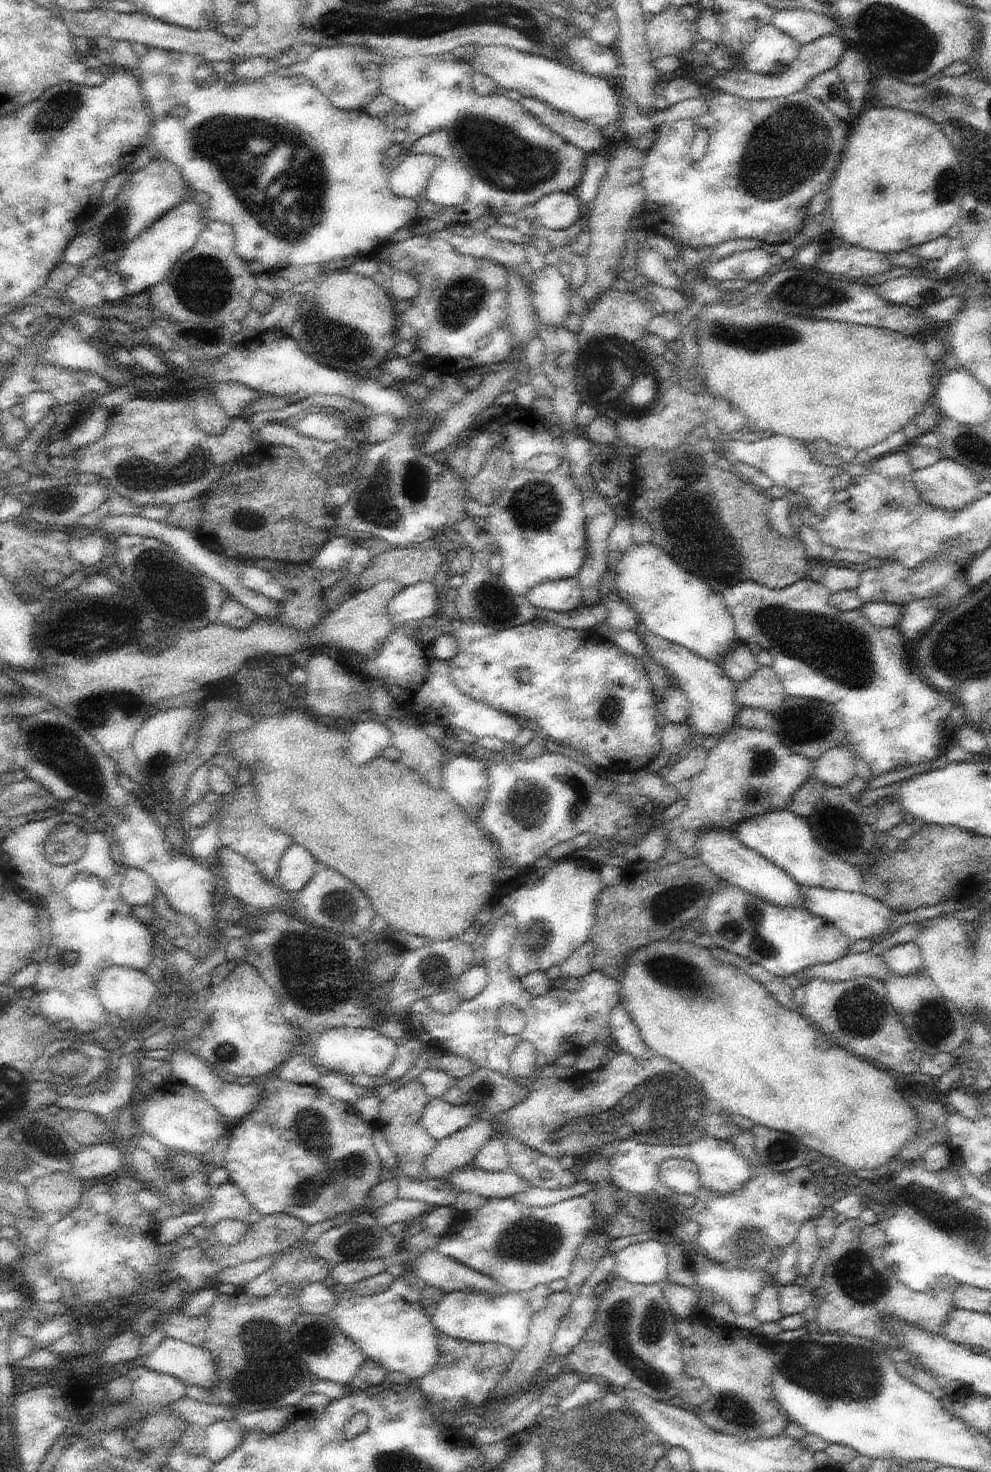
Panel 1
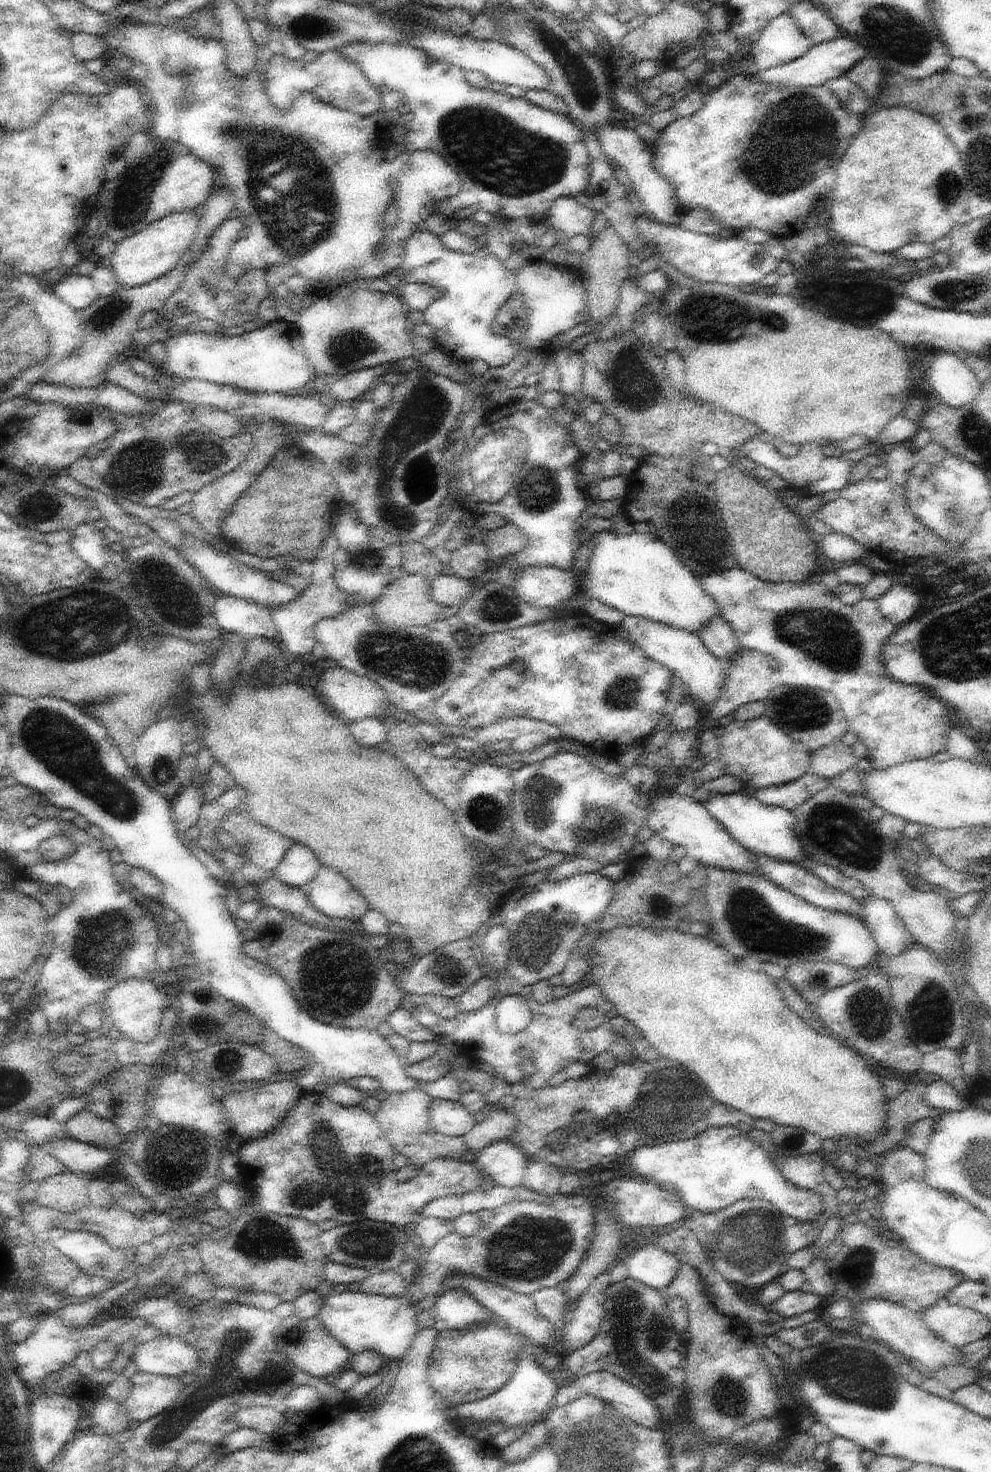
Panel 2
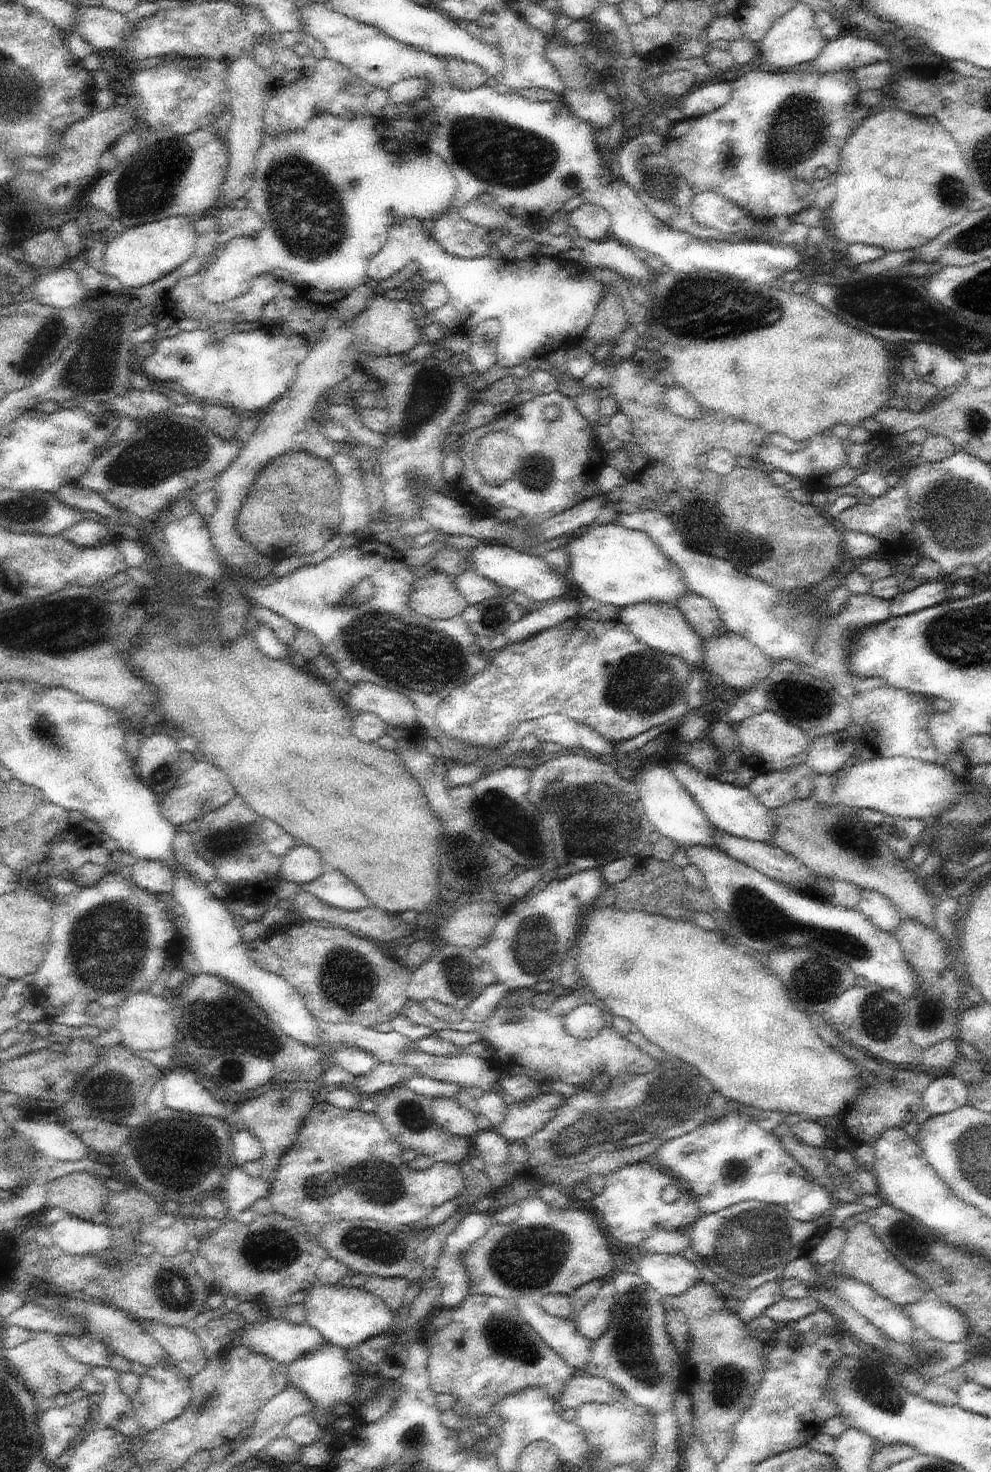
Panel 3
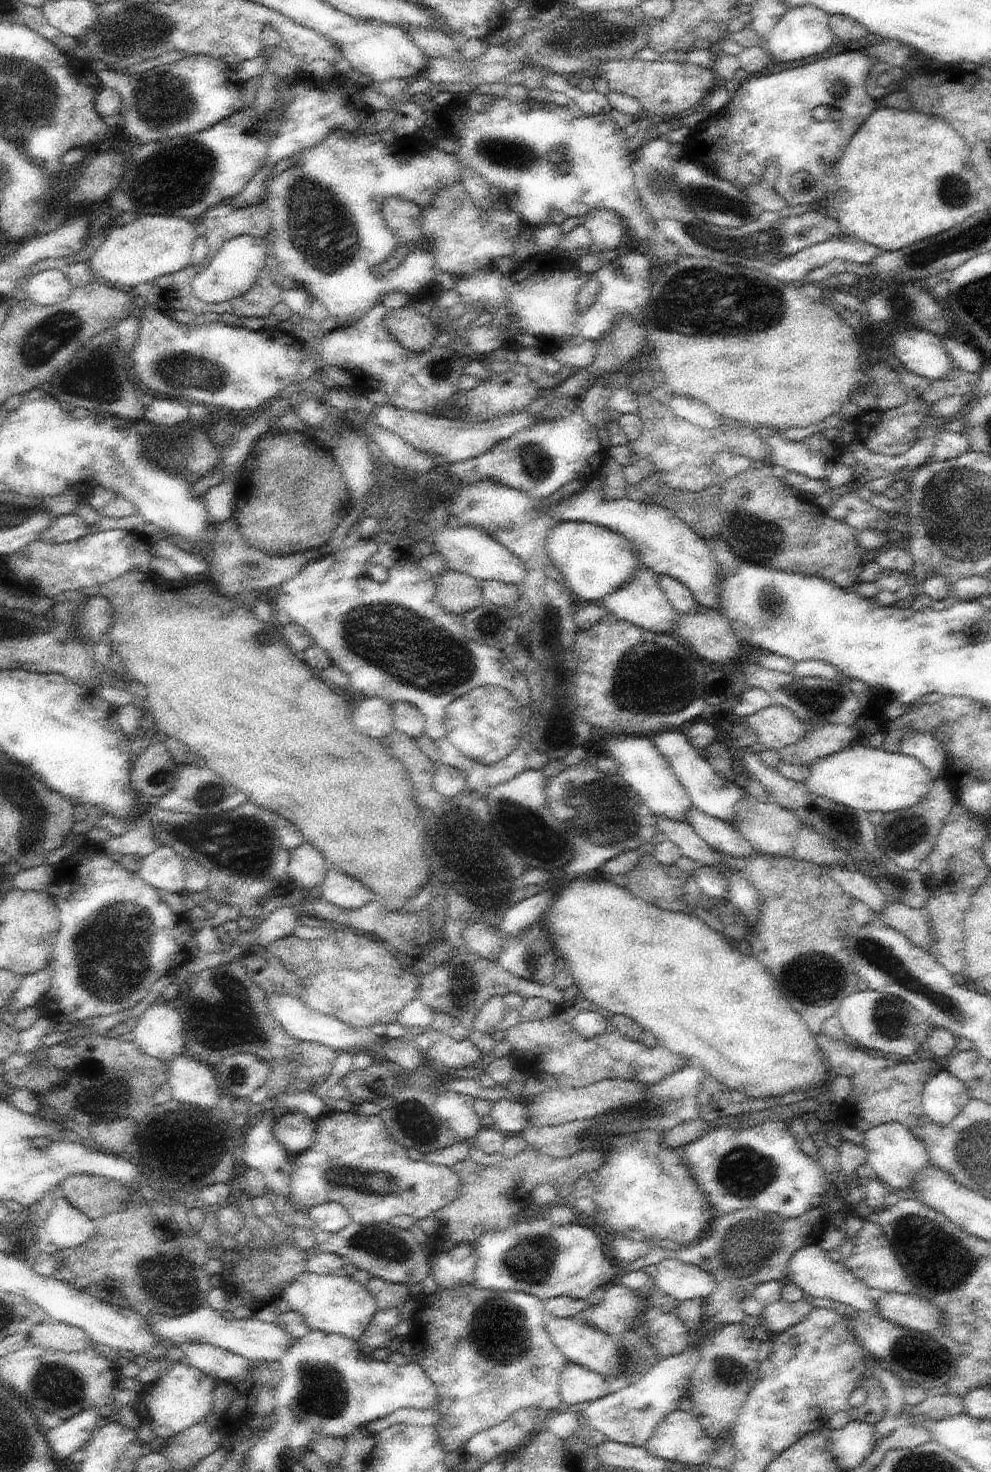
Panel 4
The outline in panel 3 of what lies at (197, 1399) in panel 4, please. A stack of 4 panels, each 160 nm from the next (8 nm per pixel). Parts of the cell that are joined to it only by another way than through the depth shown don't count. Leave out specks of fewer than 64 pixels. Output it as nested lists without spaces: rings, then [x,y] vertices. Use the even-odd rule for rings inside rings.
[[[164,1363],[149,1368],[146,1374],[141,1376],[140,1390],[131,1401],[141,1426],[144,1426],[148,1431],[153,1431],[164,1423],[180,1418],[190,1406],[192,1393],[190,1379],[177,1365]]]

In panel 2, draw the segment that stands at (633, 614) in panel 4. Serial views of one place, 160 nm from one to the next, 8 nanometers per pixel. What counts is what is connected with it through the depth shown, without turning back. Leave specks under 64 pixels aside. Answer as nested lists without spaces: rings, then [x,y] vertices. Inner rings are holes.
[[[625,615],[620,626],[650,658],[666,665],[676,674],[678,683],[687,691],[688,700],[696,698],[704,704],[716,704],[722,694],[727,672],[716,655],[706,648],[698,633],[636,615]]]

